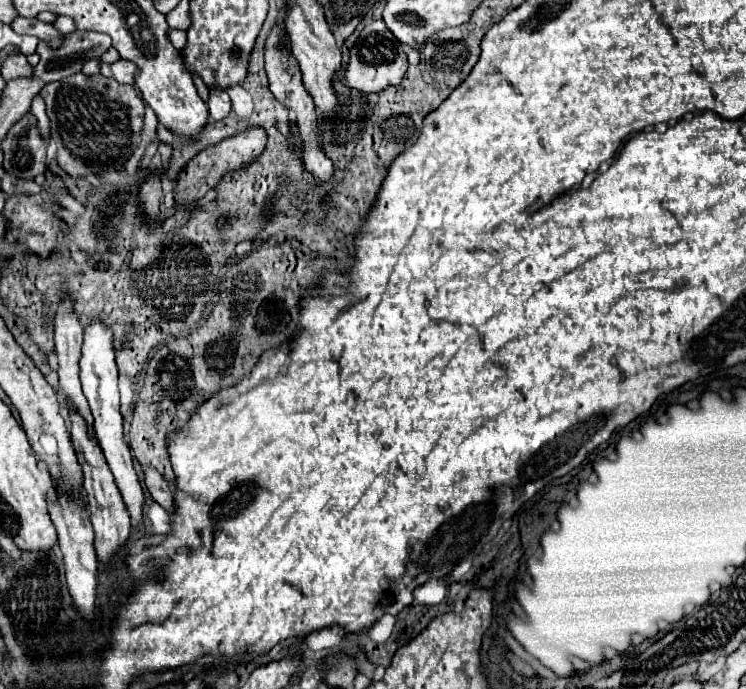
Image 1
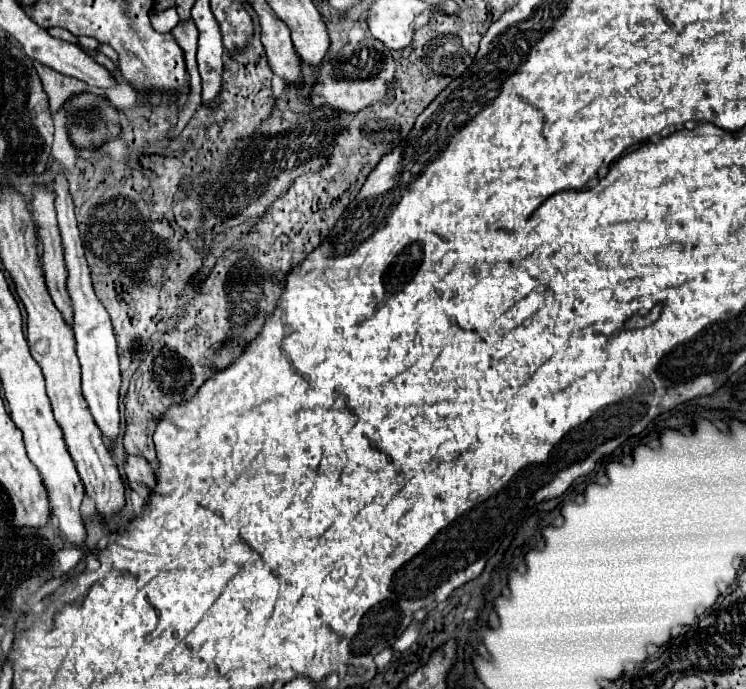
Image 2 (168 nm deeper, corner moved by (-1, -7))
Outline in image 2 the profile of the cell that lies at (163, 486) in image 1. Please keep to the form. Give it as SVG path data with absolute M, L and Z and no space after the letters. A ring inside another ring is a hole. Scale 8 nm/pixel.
M127 454L123 468L131 490L135 490L141 498L147 498L151 494L151 488L155 486L155 474L149 462L143 456Z

